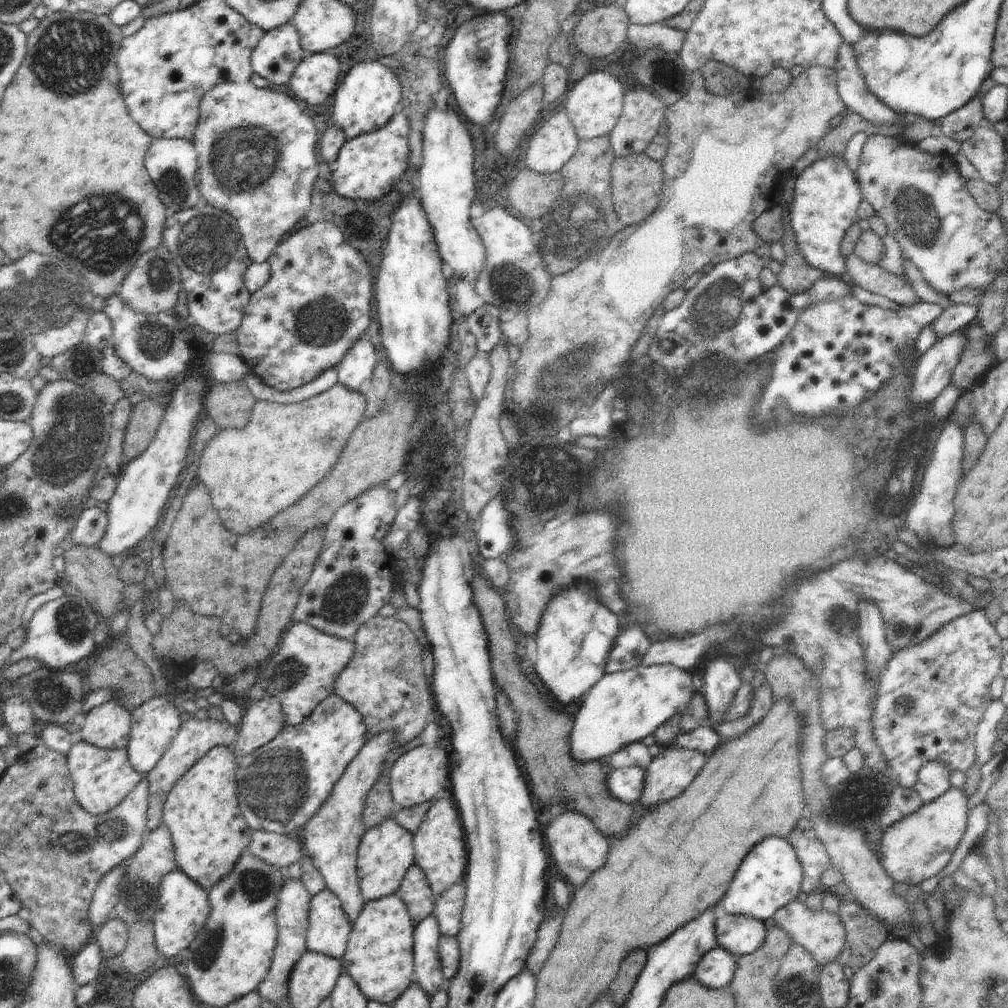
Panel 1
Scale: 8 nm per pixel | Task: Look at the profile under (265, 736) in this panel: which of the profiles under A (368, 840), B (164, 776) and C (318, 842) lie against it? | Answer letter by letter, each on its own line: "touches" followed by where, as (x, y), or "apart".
A: apart
B: touches (235, 737)
C: apart

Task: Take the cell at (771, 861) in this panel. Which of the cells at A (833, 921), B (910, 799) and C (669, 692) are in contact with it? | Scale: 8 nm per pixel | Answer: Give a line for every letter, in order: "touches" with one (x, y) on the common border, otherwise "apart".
A: touches (781, 907)
B: apart
C: apart

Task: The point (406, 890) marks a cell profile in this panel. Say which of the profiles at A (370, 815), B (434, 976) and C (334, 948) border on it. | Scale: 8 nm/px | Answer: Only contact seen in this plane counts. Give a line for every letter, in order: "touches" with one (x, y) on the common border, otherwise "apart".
A: apart
B: touches (423, 919)
C: apart

